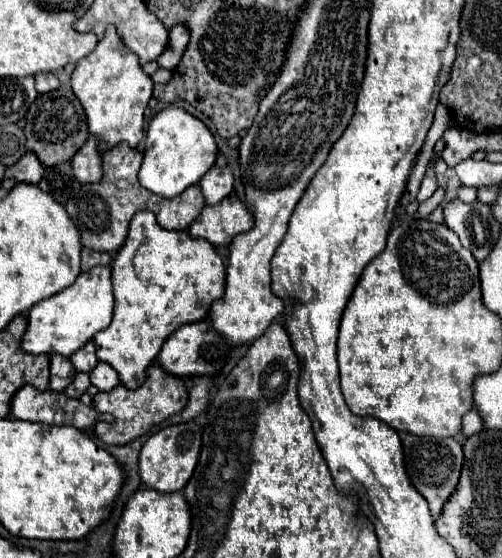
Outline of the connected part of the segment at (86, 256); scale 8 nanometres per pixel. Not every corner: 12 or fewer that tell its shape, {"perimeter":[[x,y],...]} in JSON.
{"perimeter":[[82,248],[82,270],[110,264],[108,252]]}

